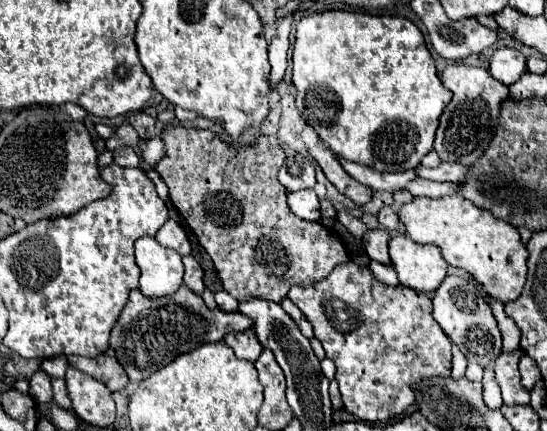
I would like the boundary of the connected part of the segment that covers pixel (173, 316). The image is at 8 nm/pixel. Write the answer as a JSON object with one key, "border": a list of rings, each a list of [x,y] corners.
{"border":[[[180,286],[172,296],[146,298],[140,290],[130,290],[128,302],[110,332],[110,348],[116,360],[124,366],[130,382],[146,380],[154,370],[170,364],[180,354],[186,354],[200,344],[218,342],[228,332],[242,332],[254,328],[244,314],[230,314],[222,310],[208,310],[202,296],[186,286]]]}

